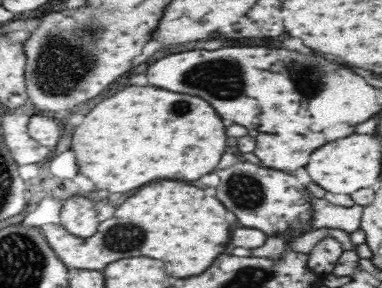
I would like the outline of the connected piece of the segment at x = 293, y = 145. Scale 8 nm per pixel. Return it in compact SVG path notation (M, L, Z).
M328 128L323 131L307 131L297 134L266 134L259 133L255 137L254 156L260 160L264 168L272 168L282 172L294 172L296 168L304 168L309 160L308 156L318 148L350 136L354 128Z

